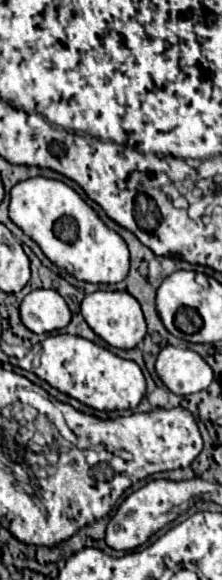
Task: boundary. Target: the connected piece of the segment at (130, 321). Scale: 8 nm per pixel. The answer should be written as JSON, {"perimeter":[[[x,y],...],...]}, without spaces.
{"perimeter":[[[98,290],[94,294],[88,294],[82,300],[82,316],[86,324],[110,346],[130,350],[142,344],[146,336],[146,322],[140,310],[140,304],[128,294],[128,292],[106,292]]]}

